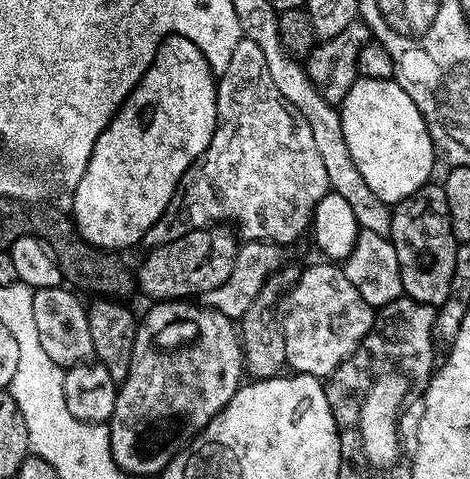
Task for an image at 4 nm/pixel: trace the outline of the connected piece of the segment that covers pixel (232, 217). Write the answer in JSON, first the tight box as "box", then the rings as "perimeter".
{"box":[143,37,330,249],"perimeter":[[[242,37],[239,45],[235,45],[235,53],[231,53],[227,69],[217,79],[217,128],[209,147],[183,173],[171,201],[167,201],[167,209],[159,221],[145,231],[143,243],[152,249],[224,221],[229,225],[237,223],[235,231],[242,240],[257,239],[260,243],[286,245],[310,230],[313,211],[330,191],[327,168],[323,165],[323,157],[319,157],[307,117],[279,93],[267,69],[263,49],[259,49],[255,41]]]}

